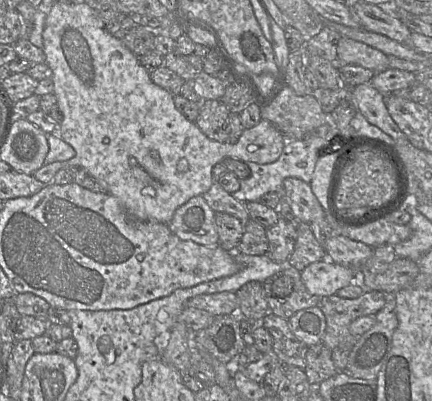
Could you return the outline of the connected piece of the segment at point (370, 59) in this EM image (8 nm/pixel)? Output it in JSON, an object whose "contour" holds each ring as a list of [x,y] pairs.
{"contour":[[[341,37],[337,46],[337,64],[358,65],[379,73],[389,68],[388,57],[362,42]]]}

